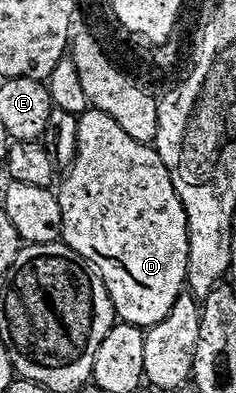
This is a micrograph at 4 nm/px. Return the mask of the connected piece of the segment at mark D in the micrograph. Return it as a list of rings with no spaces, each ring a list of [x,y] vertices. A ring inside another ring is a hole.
[[[87,109],[78,116],[76,157],[63,175],[66,176],[63,179],[61,176],[56,187],[62,214],[61,242],[67,243],[102,278],[115,316],[121,322],[145,329],[164,321],[168,309],[176,305],[176,297],[183,294],[188,269],[184,205],[180,205],[180,197],[172,185],[172,177],[168,177],[168,169],[164,169],[164,161],[160,161],[151,144],[128,137],[108,113]]]

